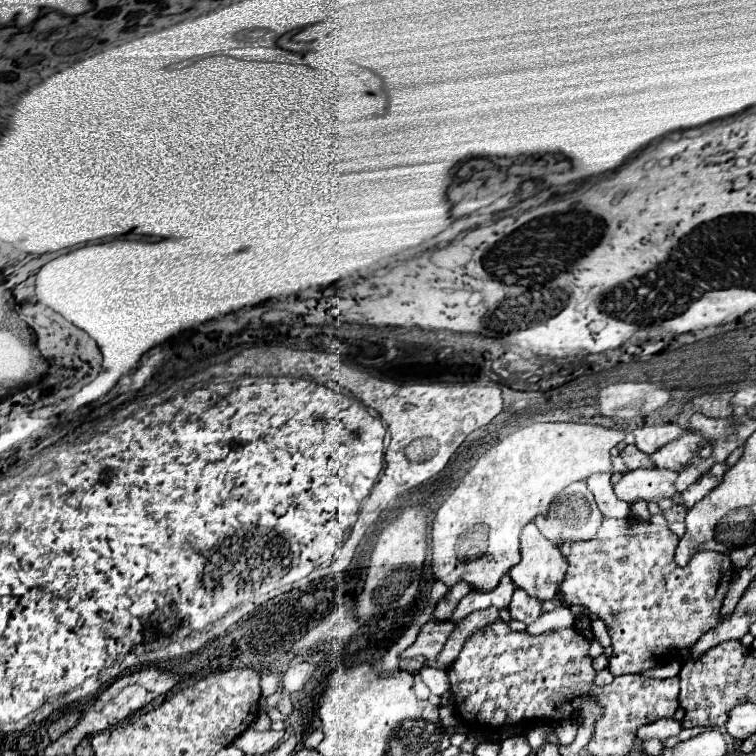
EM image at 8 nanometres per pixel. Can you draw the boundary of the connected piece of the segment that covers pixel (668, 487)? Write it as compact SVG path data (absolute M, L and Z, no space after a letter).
M635 469L627 471L617 483L615 483L615 495L627 503L633 503L635 499L645 501L659 501L663 497L675 497L675 479L677 471L671 469Z

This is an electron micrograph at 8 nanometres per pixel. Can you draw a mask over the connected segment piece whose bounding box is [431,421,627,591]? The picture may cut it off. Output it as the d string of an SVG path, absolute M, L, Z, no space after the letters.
M533 423L527 425L495 447L491 447L471 471L459 481L453 493L439 507L431 531L431 565L433 575L447 587L457 581L471 583L477 591L491 591L499 579L519 561L519 533L537 515L547 515L553 499L571 483L585 481L591 473L607 473L611 465L611 449L625 439L627 427L605 427L589 423Z

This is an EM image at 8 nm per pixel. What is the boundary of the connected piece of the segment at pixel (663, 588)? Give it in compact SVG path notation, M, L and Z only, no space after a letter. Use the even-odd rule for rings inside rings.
M603 519L599 533L591 541L565 541L559 549L569 561L569 569L561 583L565 603L583 605L591 613L597 613L605 621L611 635L613 655L609 659L609 671L617 675L641 673L659 665L673 653L693 647L703 633L717 625L721 605L729 587L735 581L735 569L729 555L721 553L697 553L687 567L679 567L673 561L679 537L669 527L659 527L649 521L627 519Z

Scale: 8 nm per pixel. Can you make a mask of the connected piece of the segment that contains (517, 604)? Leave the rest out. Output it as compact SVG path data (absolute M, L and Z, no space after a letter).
M515 589L513 599L509 603L509 613L511 613L513 619L529 625L529 623L533 623L543 613L541 605L543 605L541 599L531 597L525 591L521 591L521 589Z

